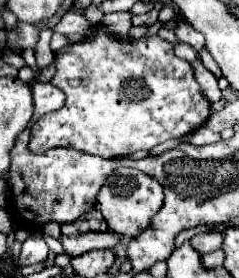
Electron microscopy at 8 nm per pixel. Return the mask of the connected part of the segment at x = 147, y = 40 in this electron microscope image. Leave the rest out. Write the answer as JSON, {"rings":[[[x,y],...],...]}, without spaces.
{"rings":[[[93,26],[89,30],[91,34],[85,36],[81,42],[75,42],[71,46],[65,46],[61,48],[59,52],[55,52],[55,76],[51,78],[51,84],[57,86],[59,90],[63,90],[65,94],[65,106],[57,112],[49,112],[45,114],[43,118],[39,118],[33,128],[31,128],[31,138],[29,138],[29,150],[33,154],[41,154],[49,148],[55,148],[55,146],[67,146],[67,148],[75,148],[75,150],[83,150],[83,152],[89,152],[89,154],[95,154],[95,156],[101,156],[101,158],[121,158],[121,156],[127,156],[131,152],[139,152],[139,150],[151,150],[153,146],[165,142],[165,140],[179,140],[183,136],[187,136],[189,132],[197,130],[199,126],[203,126],[211,114],[211,104],[209,100],[203,96],[195,76],[193,76],[193,68],[187,60],[181,60],[173,54],[173,44],[161,36],[145,36],[145,38],[137,38],[133,42],[129,40],[121,40],[113,34],[109,34],[103,26]]]}

